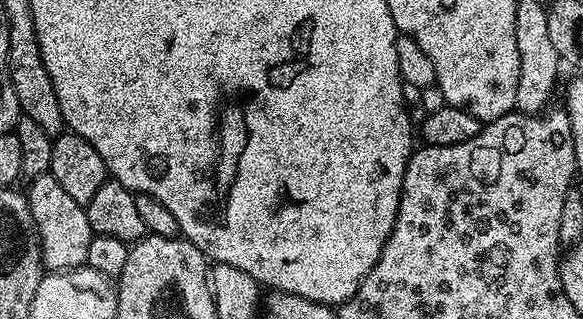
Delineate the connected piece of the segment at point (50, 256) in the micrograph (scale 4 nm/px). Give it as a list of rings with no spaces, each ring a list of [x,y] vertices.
[[[34,175],[30,183],[33,184],[27,190],[27,198],[37,226],[37,235],[41,239],[42,264],[49,271],[68,271],[71,267],[82,266],[94,236],[85,207],[71,198],[53,175]]]

